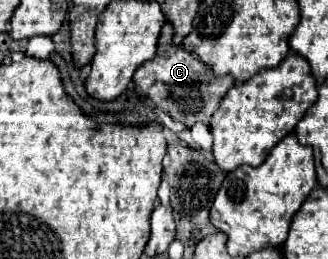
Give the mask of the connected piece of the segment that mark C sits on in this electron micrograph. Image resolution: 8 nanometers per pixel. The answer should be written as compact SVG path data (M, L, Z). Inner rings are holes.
M167 21L163 25L157 55L143 63L133 77L135 89L149 95L149 99L157 105L157 109L169 113L173 119L181 121L185 127L193 127L195 123L209 123L213 111L219 107L223 95L231 89L235 79L231 75L217 77L211 67L199 61L191 51L183 45L173 43L173 25Z

